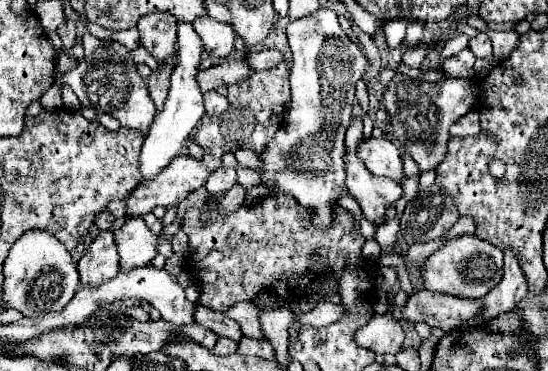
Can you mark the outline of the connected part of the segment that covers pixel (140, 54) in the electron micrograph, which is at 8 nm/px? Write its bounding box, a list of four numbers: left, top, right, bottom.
[131,46,157,70]

